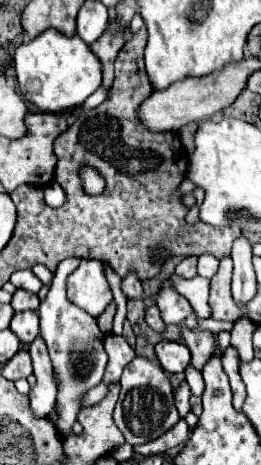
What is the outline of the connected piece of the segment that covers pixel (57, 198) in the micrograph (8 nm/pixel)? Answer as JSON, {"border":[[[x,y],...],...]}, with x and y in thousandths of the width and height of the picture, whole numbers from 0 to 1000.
{"border":[[[195,391],[195,396],[180,396],[172,404],[165,404],[165,413],[172,413],[172,434],[188,439],[188,443],[234,443],[241,434],[249,434],[249,413],[241,413],[241,404],[218,396],[218,391]]]}

